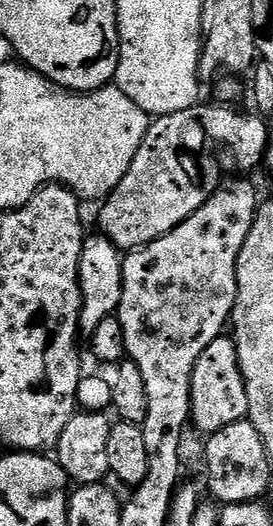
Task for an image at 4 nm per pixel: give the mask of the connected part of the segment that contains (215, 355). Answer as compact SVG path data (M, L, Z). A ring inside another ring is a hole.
M223 337L212 341L212 345L204 349L192 373L190 414L193 426L198 426L203 431L203 436L209 437L228 425L243 422L247 413L248 393L244 389L244 377L238 368L238 353L233 338Z

